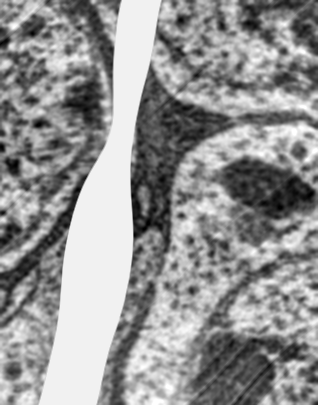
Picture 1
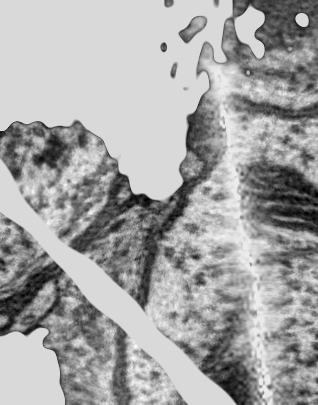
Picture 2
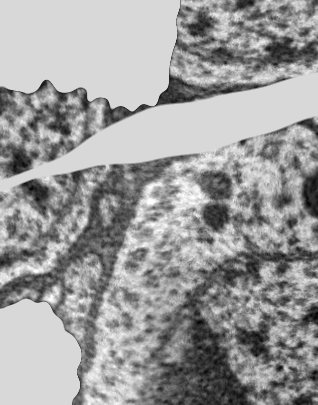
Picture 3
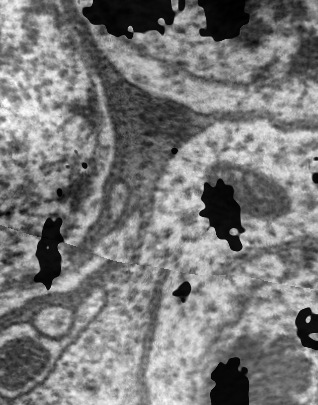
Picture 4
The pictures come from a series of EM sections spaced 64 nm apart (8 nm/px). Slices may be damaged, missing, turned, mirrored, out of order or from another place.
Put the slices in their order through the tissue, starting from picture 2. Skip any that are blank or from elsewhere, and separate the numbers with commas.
2, 4, 1, 3

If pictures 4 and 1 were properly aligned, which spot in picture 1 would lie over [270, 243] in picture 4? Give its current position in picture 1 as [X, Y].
[299, 255]

